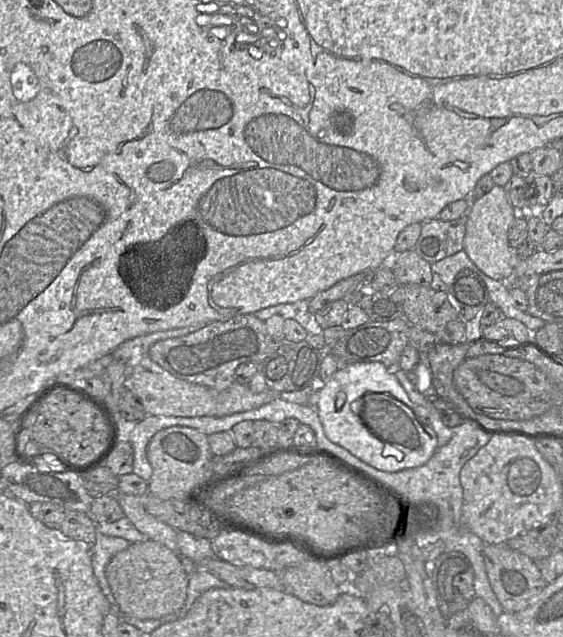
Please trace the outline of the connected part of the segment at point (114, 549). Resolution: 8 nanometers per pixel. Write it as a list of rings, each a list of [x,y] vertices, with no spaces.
[[[96,528],[96,538],[95,543],[93,546],[91,546],[91,559],[92,559],[92,567],[94,575],[98,581],[99,587],[101,588],[103,594],[105,594],[106,599],[108,600],[110,604],[110,612],[115,612],[118,614],[118,607],[117,603],[115,601],[115,598],[111,592],[111,589],[109,587],[108,581],[106,579],[105,570],[106,566],[110,562],[110,560],[120,551],[126,549],[130,544],[134,542],[129,542],[123,538],[120,537],[109,537],[101,533]]]

